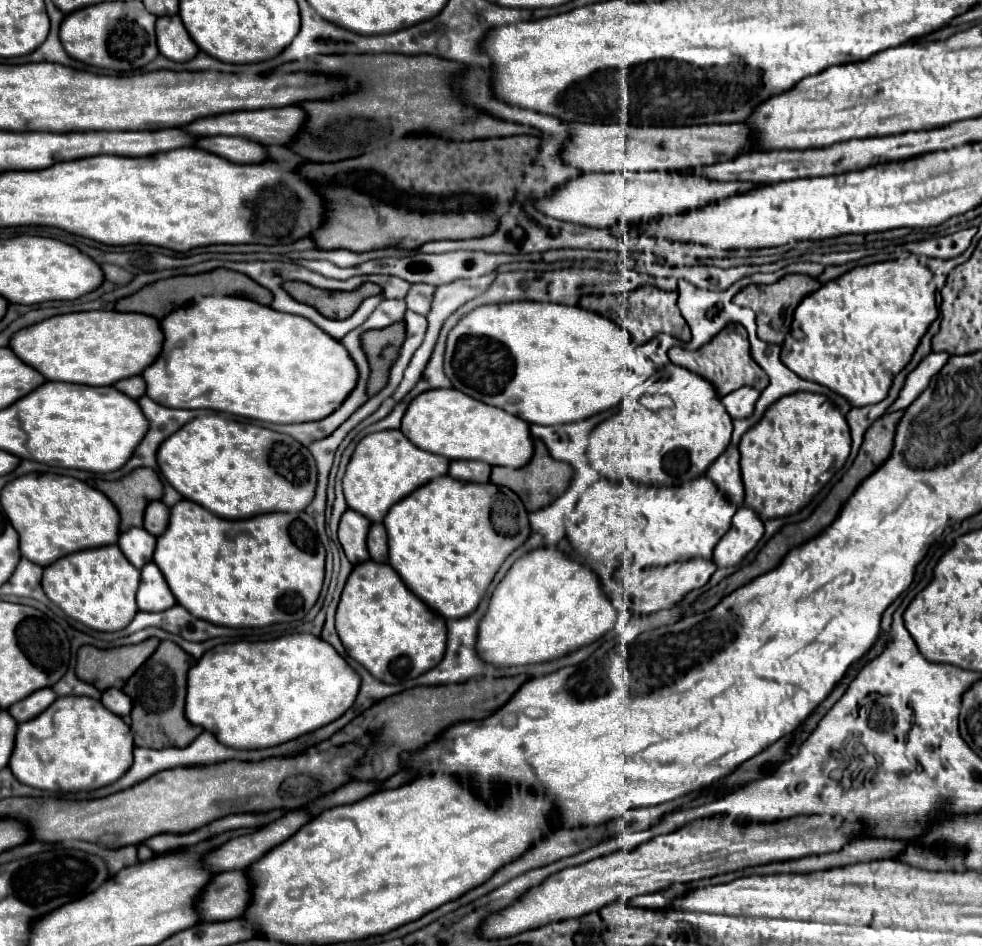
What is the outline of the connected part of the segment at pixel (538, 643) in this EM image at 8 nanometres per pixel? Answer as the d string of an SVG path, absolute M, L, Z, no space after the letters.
M540 548L538 552L530 552L530 556L518 558L504 580L492 592L488 610L480 620L476 652L482 662L492 666L526 666L550 662L596 642L608 630L612 630L614 620L616 608L602 594L598 578L588 568L566 558L556 548Z

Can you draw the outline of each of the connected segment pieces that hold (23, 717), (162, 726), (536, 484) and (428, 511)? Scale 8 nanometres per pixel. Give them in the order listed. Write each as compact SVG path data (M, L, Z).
M44 688L44 690L38 690L38 692L34 692L34 694L30 694L28 698L20 700L18 704L12 704L12 706L8 708L8 712L10 712L10 716L12 716L18 724L22 724L22 722L26 722L26 720L32 720L32 718L38 716L40 712L44 712L54 700L56 700L56 696L54 696L52 688Z
M170 640L160 642L158 650L142 664L134 676L128 678L122 692L132 698L132 736L136 746L144 748L186 748L198 734L202 734L202 728L192 726L184 718L184 696L186 696L186 674L190 666L194 664L194 658L186 654L180 646L176 646Z
M536 440L536 452L534 452L534 458L530 460L528 466L518 468L518 470L492 468L490 480L492 480L494 484L506 486L506 488L510 488L512 492L516 492L516 494L520 496L522 504L526 506L526 510L528 510L528 512L536 512L536 510L542 510L542 508L550 506L558 496L562 496L562 494L566 492L566 488L570 486L572 476L574 476L572 466L566 464L566 462L554 460L554 458L548 454L546 446L544 446L540 440Z
M442 476L438 480L432 480L430 484L424 484L418 488L418 492L412 492L406 496L406 500L400 500L390 508L384 520L384 528L388 534L388 560L390 566L400 574L402 582L434 612L438 612L442 618L464 618L472 614L482 600L488 584L492 582L494 574L502 566L502 562L526 542L530 534L528 518L526 518L526 536L502 536L494 530L490 522L492 512L492 496L498 492L494 486L484 484L466 484L458 482L450 476Z

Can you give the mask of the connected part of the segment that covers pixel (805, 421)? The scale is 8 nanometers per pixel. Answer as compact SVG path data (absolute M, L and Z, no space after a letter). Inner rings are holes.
M792 394L782 402L770 406L764 418L750 428L740 444L740 466L744 482L744 504L758 512L762 522L784 518L800 512L822 490L822 486L844 466L850 454L850 428L846 428L844 416L820 394Z

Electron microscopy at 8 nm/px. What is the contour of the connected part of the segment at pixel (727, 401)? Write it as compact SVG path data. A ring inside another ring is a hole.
M746 386L746 388L738 388L738 392L730 392L730 396L724 396L722 404L734 420L742 420L752 416L758 398L760 398L760 390L754 386Z

